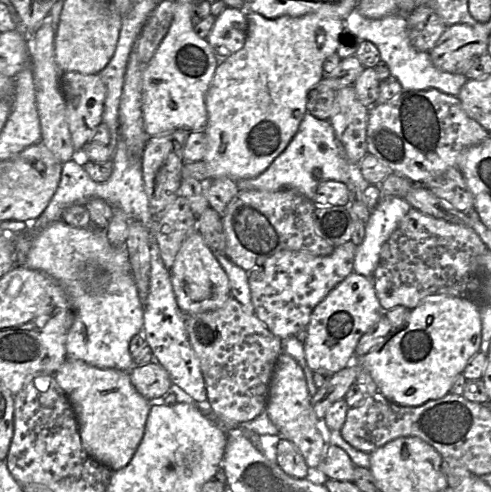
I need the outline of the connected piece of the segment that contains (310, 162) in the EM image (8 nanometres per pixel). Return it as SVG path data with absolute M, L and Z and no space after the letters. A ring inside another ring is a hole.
M306 112L294 137L266 170L253 178L233 181L237 184L239 191L276 191L283 188L293 188L313 201L318 184L328 180L342 182L346 185L356 185L362 193L370 185L362 176L359 165L352 164L347 160L344 149L337 140L329 121L317 119ZM314 169L321 171L320 178L314 178Z

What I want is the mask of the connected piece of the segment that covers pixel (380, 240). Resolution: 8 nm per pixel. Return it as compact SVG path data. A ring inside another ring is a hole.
M391 196L379 200L376 207L370 213L365 223L365 237L360 245L357 245L354 258L354 272L373 279L374 272L378 266L381 249L384 243L398 227L400 221L410 210L411 205L402 197Z

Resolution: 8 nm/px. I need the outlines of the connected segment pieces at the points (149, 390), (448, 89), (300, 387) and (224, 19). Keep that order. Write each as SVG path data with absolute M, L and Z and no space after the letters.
M157 362L134 366L129 371L132 385L151 405L163 404L162 398L170 391L172 381L167 371Z
M354 9L344 19L344 28L359 40L370 41L377 47L381 60L386 63L390 75L398 80L403 91L435 88L443 93L457 96L468 79L464 74L445 72L436 68L428 51L420 51L413 46L409 37L406 16L390 14L382 18L370 19Z
M282 352L277 359L270 382L265 411L271 422L278 428L279 435L295 444L300 453L303 455L308 467L312 470L318 467L328 444L324 441L323 435L319 429L320 419L317 417L311 405L311 397L312 396L309 394L306 376L302 367L292 356Z
M226 6L215 18L215 23L206 40L220 63L241 50L245 43L246 34L246 12L241 8Z

